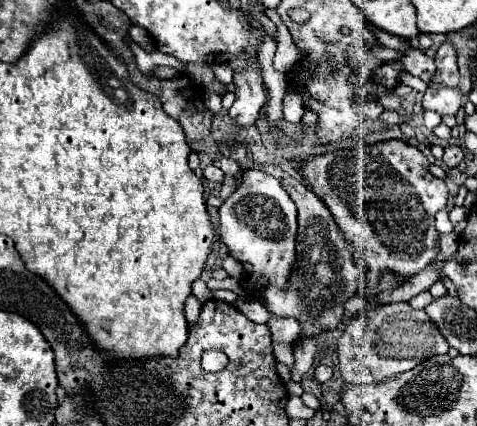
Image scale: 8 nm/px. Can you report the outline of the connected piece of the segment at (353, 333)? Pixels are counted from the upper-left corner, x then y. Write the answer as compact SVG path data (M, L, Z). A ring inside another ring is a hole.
M391 303L383 311L373 311L369 321L353 317L339 339L339 369L347 383L381 383L383 379L405 373L433 355L447 353L447 341L427 319L425 311L415 311L407 303Z

